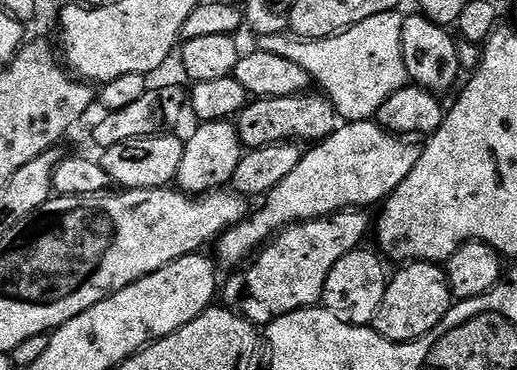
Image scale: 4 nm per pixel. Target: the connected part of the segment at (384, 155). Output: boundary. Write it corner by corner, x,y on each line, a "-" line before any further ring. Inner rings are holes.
374,120
340,124
339,130
333,136
312,144
304,152
297,167
293,167
293,171
289,171
289,175
285,175
285,179
281,179
281,183
277,183
277,187
273,187
270,193
266,194
267,206
264,209
259,209
256,213
254,210
246,219
236,222
235,225
219,234
217,238
217,244
219,244
218,264
220,266
235,265
231,267
242,266
252,254
262,249
280,229
286,229
287,226
293,225
297,221
311,221
315,217
328,217
329,214
336,213
338,209
357,209
371,207
367,205
375,204
378,206
398,185
405,183
405,175
409,175
409,171
413,171
419,158
420,146
414,145
411,141
414,140
382,129
375,124

